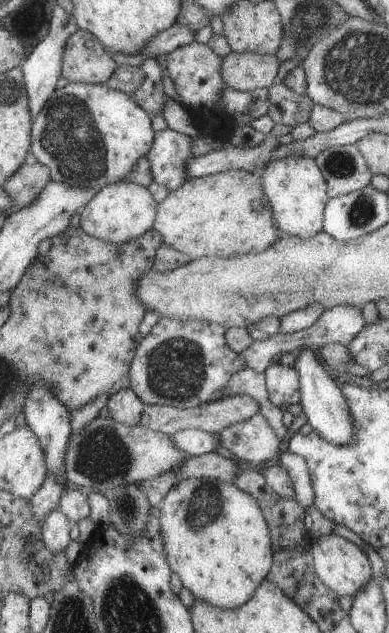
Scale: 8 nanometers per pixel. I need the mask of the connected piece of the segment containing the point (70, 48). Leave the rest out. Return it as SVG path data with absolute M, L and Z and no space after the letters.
M79 28L66 42L61 76L68 82L104 84L118 65L97 36Z

